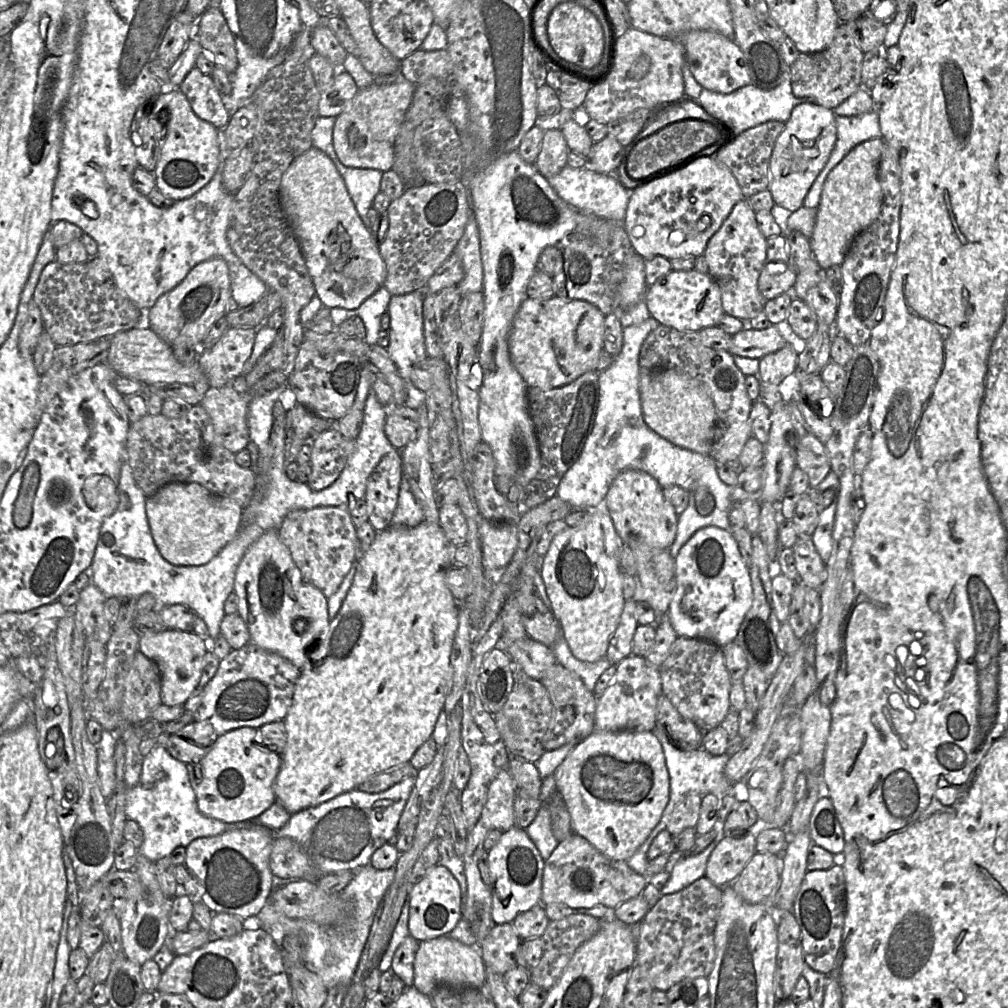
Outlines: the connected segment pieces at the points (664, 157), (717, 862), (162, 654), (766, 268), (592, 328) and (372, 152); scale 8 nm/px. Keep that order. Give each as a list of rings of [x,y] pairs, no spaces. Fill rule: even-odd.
[[[685,119],[673,122],[640,140],[627,154],[626,169],[628,175],[633,179],[644,179],[655,173],[667,174],[682,167],[682,164],[688,158],[728,135],[728,127],[720,121],[718,123],[722,126],[720,132],[710,122],[698,119]]]
[[[756,830],[742,837],[723,836],[708,858],[705,877],[718,887],[731,885],[756,852]]]
[[[166,629],[159,633],[144,633],[140,636],[138,650],[153,660],[161,674],[161,704],[183,705],[198,686],[203,669],[203,660],[209,644],[194,632]]]
[[[766,260],[758,280],[759,291],[767,301],[783,293],[792,293],[796,275],[788,263]]]
[[[554,295],[548,300],[526,298],[520,305],[508,337],[510,359],[527,387],[552,390],[596,370],[603,348],[605,315],[584,300]]]
[[[401,78],[392,83],[373,83],[358,90],[348,108],[336,117],[333,130],[334,149],[345,166],[382,172],[392,169],[394,144],[416,87],[416,84]]]

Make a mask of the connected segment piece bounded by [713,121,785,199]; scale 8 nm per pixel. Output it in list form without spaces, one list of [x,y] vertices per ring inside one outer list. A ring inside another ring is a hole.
[[[768,121],[750,128],[734,137],[733,141],[716,152],[713,157],[730,170],[736,178],[744,199],[754,194],[769,190],[770,158],[778,136],[785,128],[785,123]]]

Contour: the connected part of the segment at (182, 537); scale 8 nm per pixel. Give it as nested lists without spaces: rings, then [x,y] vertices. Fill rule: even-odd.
[[[168,483],[147,497],[146,515],[160,555],[175,566],[207,564],[238,533],[243,507],[231,498],[212,493],[198,483]]]

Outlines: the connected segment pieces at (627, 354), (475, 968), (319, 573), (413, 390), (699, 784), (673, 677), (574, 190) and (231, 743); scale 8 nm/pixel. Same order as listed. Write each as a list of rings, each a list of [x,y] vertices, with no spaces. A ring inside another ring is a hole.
[[[650,316],[641,324],[623,328],[622,351],[615,356],[608,369],[598,374],[599,404],[592,432],[581,456],[561,479],[556,496],[575,509],[602,509],[612,482],[626,470],[644,471],[664,489],[672,486],[683,488],[689,493],[689,502],[678,516],[676,537],[668,550],[675,559],[681,547],[701,528],[716,526],[731,532],[728,515],[734,503],[730,498],[730,487],[719,478],[716,462],[710,455],[702,455],[670,443],[651,430],[644,421],[639,392],[639,353],[648,334],[659,325]],[[700,486],[705,486],[713,497],[714,508],[708,515],[701,515],[696,510],[695,494]]]
[[[449,936],[421,941],[414,961],[414,984],[419,992],[430,996],[440,985],[454,988],[479,988],[486,982],[486,967],[478,947],[465,945]]]
[[[323,506],[291,511],[284,518],[278,533],[303,579],[328,598],[337,591],[353,564],[356,564],[356,529],[346,507]]]
[[[416,290],[404,295],[392,295],[387,309],[390,315],[390,326],[388,329],[390,341],[386,350],[406,383],[407,397],[404,405],[413,409],[418,409],[424,403],[426,397],[426,392],[416,388],[409,380],[413,366],[428,357],[423,330],[424,297],[425,293],[422,290]]]
[[[656,728],[652,731],[658,738],[662,745],[667,770],[670,778],[670,795],[669,801],[662,813],[661,819],[656,827],[652,830],[650,835],[644,841],[644,843],[639,847],[635,854],[628,859],[626,862],[628,866],[633,869],[638,874],[647,875],[647,865],[648,858],[647,852],[650,848],[655,837],[663,830],[667,828],[668,822],[671,815],[678,805],[678,803],[688,794],[688,793],[698,793],[700,795],[705,795],[707,793],[712,793],[720,798],[728,793],[738,792],[739,785],[733,784],[724,773],[724,768],[728,762],[730,756],[728,754],[722,755],[712,755],[703,748],[698,749],[683,749],[675,745],[669,740],[665,733],[658,731]]]
[[[678,637],[658,670],[662,693],[683,717],[704,732],[720,726],[731,710],[729,694],[732,685],[722,647],[703,639]]]
[[[566,165],[547,181],[560,198],[580,212],[590,212],[600,218],[623,224],[630,191],[618,181],[614,174],[601,174],[588,167],[571,168]]]
[[[241,727],[219,735],[210,751],[198,762],[185,763],[199,811],[211,818],[234,823],[251,821],[276,802],[274,783],[281,767],[281,755],[255,744],[258,729]]]

